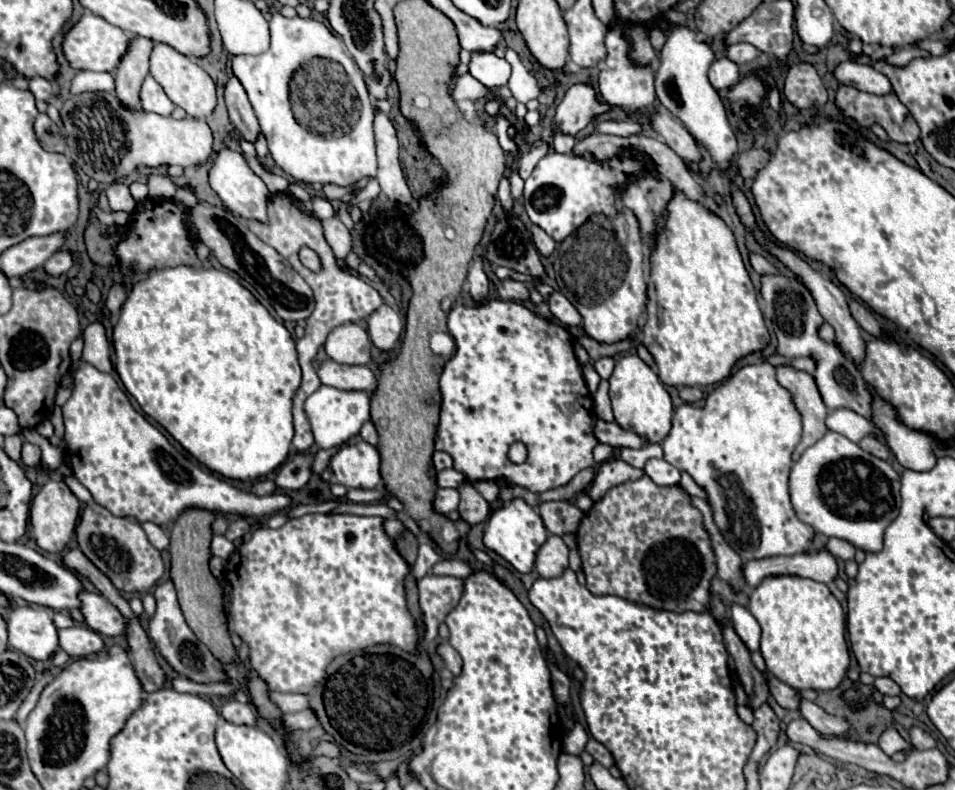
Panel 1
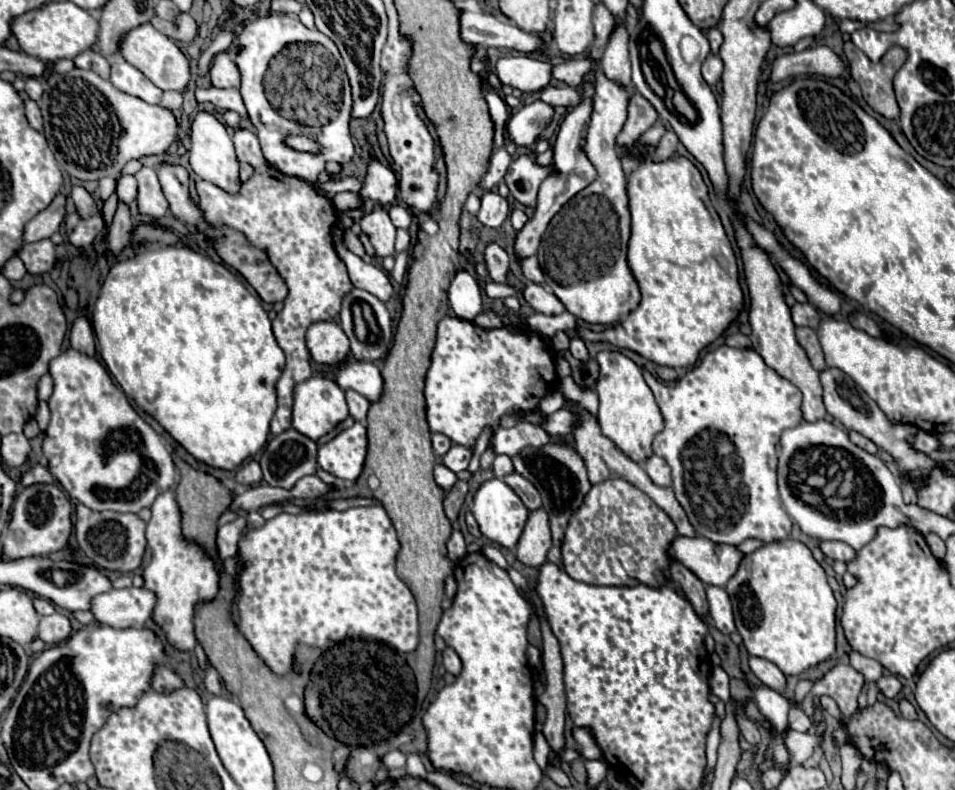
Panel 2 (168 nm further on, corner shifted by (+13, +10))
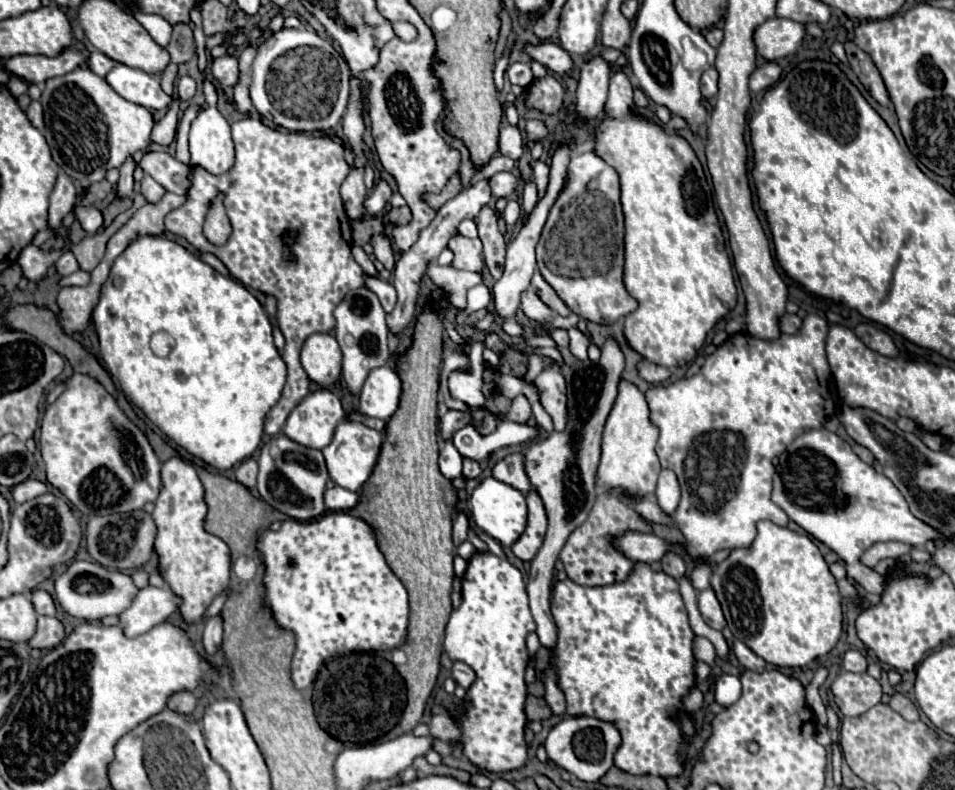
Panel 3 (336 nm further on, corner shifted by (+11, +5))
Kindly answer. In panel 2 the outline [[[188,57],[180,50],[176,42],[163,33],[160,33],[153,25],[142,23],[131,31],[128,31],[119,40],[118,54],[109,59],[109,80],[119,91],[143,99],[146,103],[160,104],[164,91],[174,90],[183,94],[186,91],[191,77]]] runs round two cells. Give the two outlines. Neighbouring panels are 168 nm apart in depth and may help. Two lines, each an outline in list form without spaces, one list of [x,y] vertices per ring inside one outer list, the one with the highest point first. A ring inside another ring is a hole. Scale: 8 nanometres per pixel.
[[[150,22],[142,23],[142,25],[125,33],[119,40],[117,55],[139,69],[145,77],[162,91],[174,90],[183,94],[190,82],[191,73],[188,57],[184,55],[176,42],[167,35],[160,33]]]
[[[118,55],[109,59],[109,80],[119,91],[139,97],[139,99],[150,104],[160,104],[164,93],[139,69],[133,67]]]

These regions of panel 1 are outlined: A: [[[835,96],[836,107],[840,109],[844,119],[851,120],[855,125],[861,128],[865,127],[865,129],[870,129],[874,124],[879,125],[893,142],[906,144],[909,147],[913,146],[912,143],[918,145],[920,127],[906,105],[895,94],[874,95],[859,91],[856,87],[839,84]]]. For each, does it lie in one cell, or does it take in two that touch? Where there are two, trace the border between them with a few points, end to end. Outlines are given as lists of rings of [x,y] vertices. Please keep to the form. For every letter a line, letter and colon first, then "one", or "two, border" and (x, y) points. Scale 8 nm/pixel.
A: one

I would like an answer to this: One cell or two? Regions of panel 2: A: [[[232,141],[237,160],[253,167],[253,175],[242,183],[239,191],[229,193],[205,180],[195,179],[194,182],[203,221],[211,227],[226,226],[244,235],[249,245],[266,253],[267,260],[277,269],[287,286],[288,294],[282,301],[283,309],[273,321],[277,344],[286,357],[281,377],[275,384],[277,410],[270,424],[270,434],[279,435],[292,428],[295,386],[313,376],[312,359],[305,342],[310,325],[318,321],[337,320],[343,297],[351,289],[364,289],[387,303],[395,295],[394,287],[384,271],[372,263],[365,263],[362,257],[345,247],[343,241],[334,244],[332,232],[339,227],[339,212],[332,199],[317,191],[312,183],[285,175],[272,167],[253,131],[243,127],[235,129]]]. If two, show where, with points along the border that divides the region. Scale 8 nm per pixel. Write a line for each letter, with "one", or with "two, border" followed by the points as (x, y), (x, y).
A: two, border (336, 244), (335, 251), (347, 269), (347, 276), (353, 288)

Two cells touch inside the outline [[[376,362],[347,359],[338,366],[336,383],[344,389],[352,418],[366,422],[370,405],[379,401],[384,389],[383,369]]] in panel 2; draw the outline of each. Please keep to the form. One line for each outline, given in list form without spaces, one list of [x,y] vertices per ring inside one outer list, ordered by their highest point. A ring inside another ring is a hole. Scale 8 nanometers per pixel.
[[[347,359],[338,366],[336,383],[341,389],[354,389],[373,404],[381,399],[384,389],[383,369],[377,366],[376,362]]]
[[[354,389],[344,390],[344,393],[350,416],[356,421],[365,423],[372,403],[369,403],[369,400],[363,395],[356,393]]]

